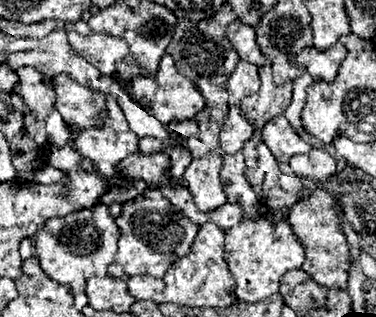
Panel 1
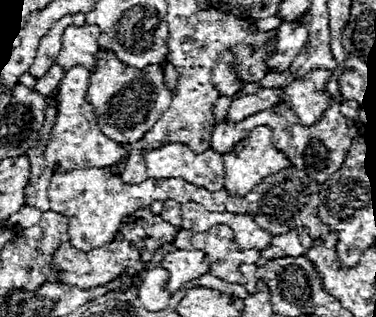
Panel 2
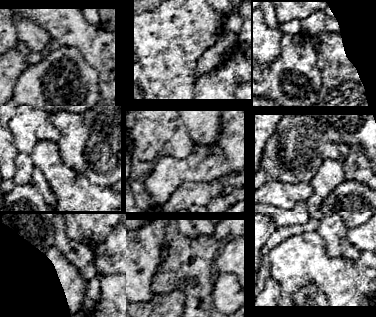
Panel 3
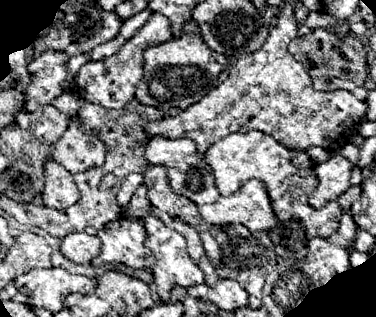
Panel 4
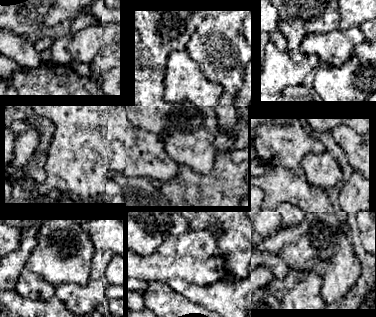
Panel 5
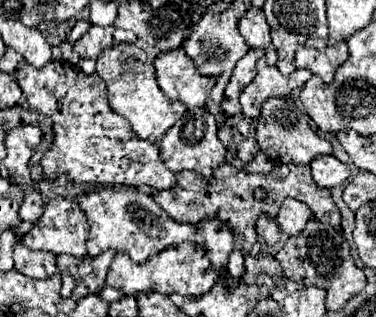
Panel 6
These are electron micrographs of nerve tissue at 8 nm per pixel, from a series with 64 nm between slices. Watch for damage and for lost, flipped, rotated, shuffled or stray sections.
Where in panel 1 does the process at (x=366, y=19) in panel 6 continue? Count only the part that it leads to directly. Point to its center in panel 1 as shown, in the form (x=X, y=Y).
(x=330, y=19)

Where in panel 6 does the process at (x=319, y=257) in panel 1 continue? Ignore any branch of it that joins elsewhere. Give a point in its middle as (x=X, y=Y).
(x=293, y=214)

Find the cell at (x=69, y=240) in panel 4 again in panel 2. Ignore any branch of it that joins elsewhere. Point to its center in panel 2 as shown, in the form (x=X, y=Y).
(x=151, y=293)

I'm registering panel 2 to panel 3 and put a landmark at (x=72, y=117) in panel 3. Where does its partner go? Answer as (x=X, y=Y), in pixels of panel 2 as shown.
(x=119, y=63)

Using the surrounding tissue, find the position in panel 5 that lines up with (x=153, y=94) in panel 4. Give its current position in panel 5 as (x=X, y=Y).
(x=171, y=221)

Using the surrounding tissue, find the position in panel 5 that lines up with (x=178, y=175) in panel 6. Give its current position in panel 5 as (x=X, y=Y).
(x=173, y=161)

